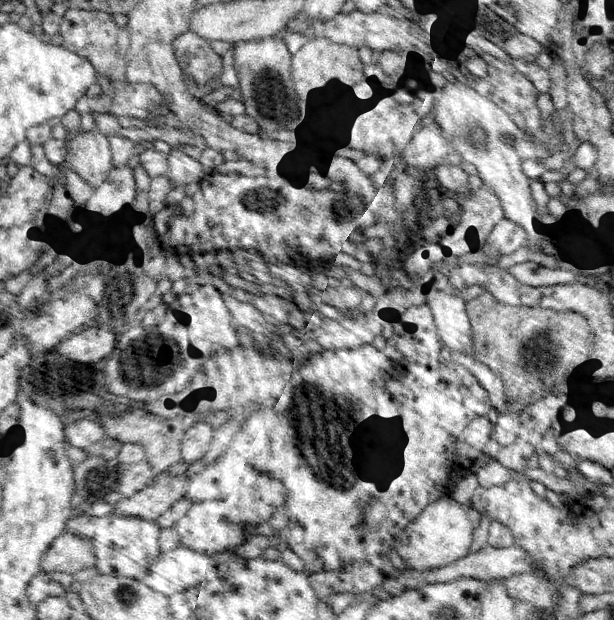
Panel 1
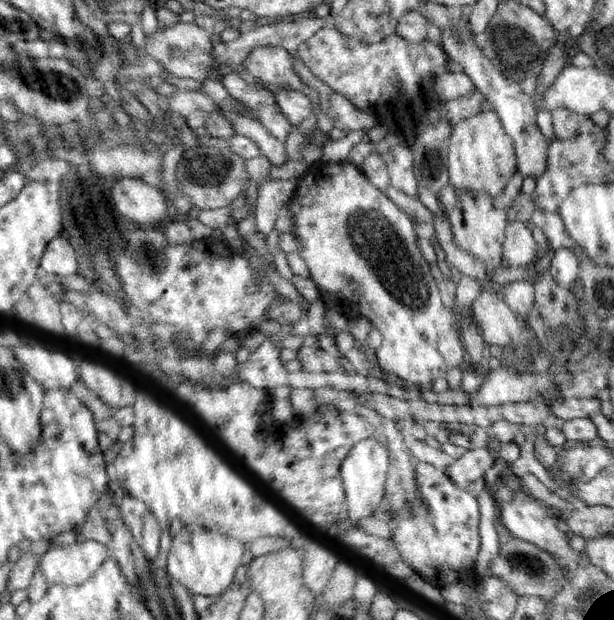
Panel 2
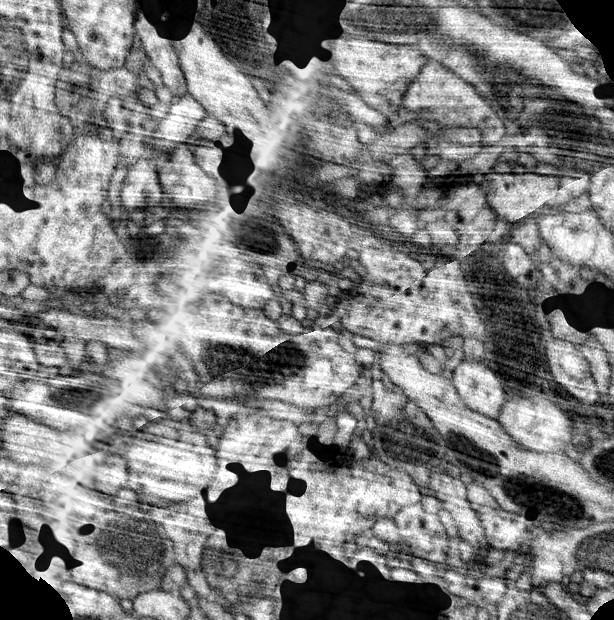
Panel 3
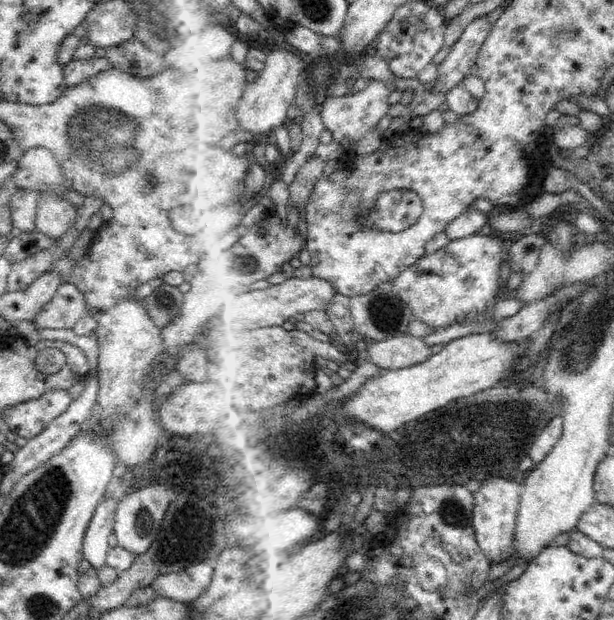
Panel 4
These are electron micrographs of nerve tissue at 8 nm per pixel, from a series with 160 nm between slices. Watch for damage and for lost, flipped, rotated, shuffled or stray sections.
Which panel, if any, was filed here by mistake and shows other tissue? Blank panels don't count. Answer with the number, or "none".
none

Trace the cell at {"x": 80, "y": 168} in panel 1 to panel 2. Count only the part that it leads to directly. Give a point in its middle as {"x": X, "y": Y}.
{"x": 270, "y": 66}

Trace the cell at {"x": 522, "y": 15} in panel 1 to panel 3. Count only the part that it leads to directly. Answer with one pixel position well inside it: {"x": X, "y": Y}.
{"x": 25, "y": 441}

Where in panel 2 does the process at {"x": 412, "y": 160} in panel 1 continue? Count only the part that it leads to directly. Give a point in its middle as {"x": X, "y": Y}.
{"x": 496, "y": 324}

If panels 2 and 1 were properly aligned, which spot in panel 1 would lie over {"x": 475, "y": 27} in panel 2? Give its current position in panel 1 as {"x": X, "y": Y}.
{"x": 228, "y": 11}

